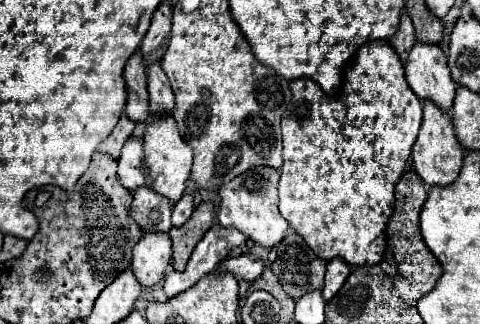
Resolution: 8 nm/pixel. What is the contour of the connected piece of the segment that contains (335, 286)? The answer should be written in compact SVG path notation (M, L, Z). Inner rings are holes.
M340 257L328 261L326 279L324 279L324 287L322 287L322 295L326 301L330 301L338 293L338 289L344 285L348 275L350 275L350 265L344 263Z

